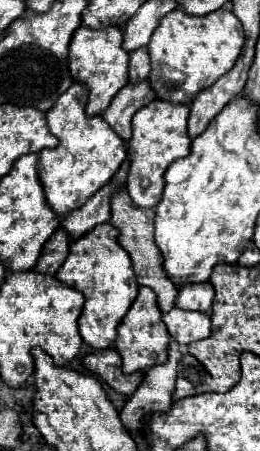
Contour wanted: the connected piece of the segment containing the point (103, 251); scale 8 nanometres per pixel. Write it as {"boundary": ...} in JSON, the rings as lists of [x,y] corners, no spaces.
{"boundary":[[[103,223],[93,231],[83,235],[81,239],[71,241],[69,257],[57,271],[57,279],[85,295],[83,313],[79,317],[79,335],[83,343],[93,349],[107,349],[117,337],[117,325],[123,321],[125,313],[131,309],[139,285],[133,273],[133,265],[129,253],[117,241],[117,229],[113,225]]]}

